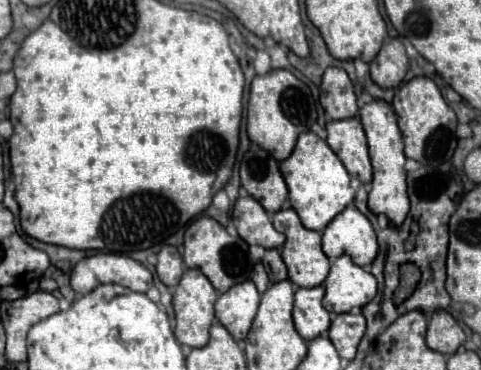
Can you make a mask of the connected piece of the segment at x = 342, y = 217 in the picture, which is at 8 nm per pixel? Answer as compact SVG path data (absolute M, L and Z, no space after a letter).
M346 207L322 231L322 249L328 259L350 255L360 267L372 263L378 253L372 223L356 207Z

